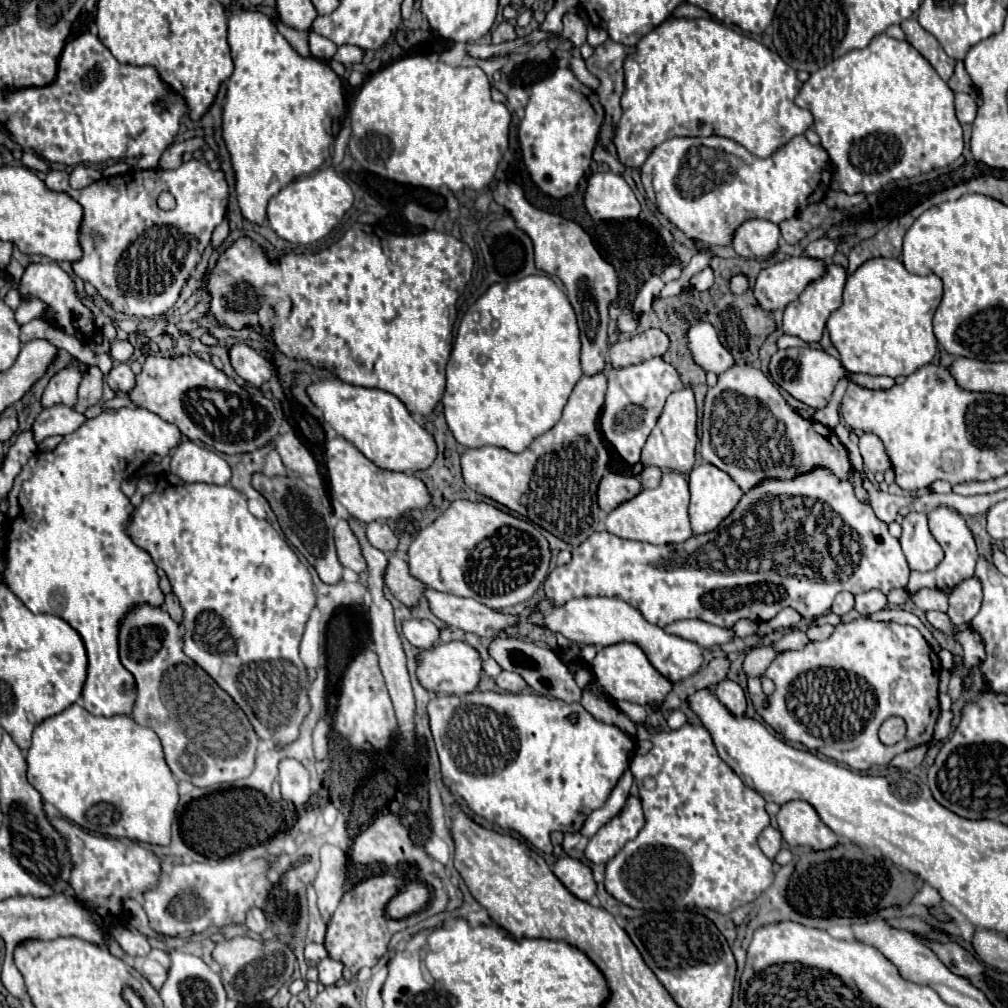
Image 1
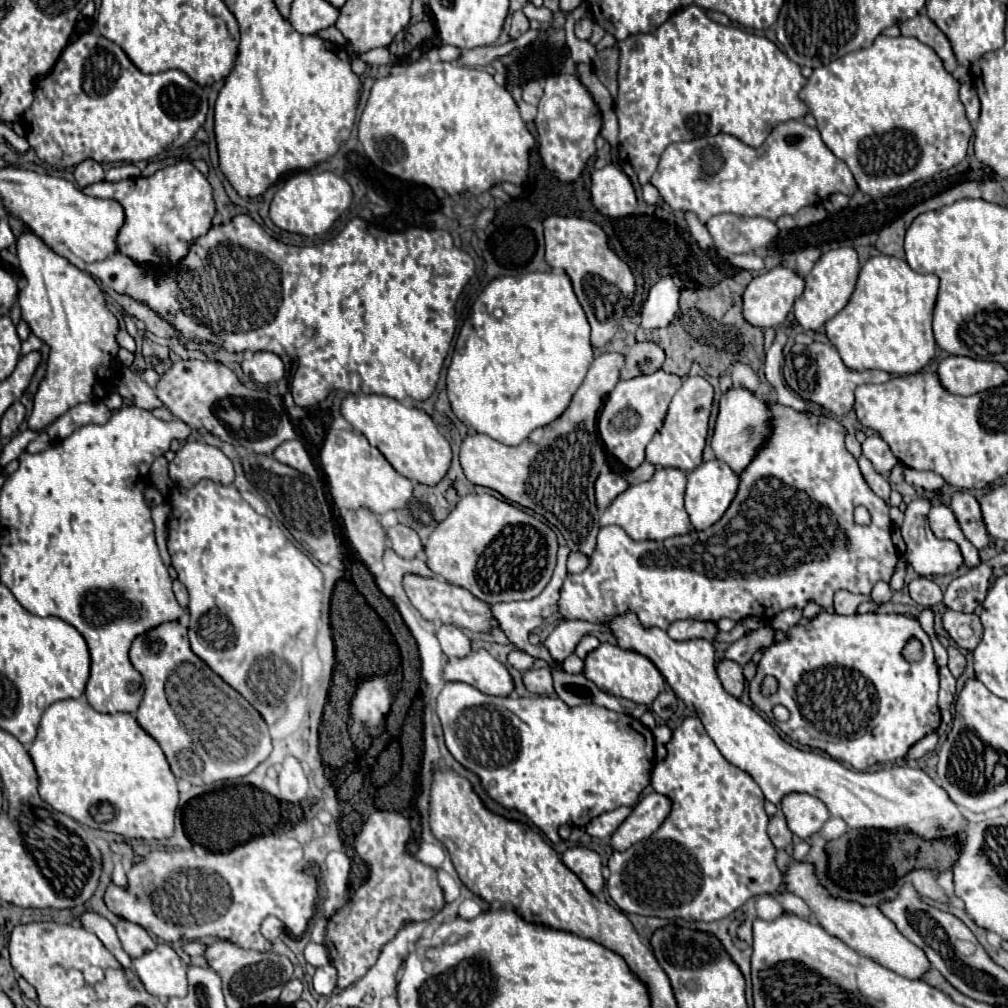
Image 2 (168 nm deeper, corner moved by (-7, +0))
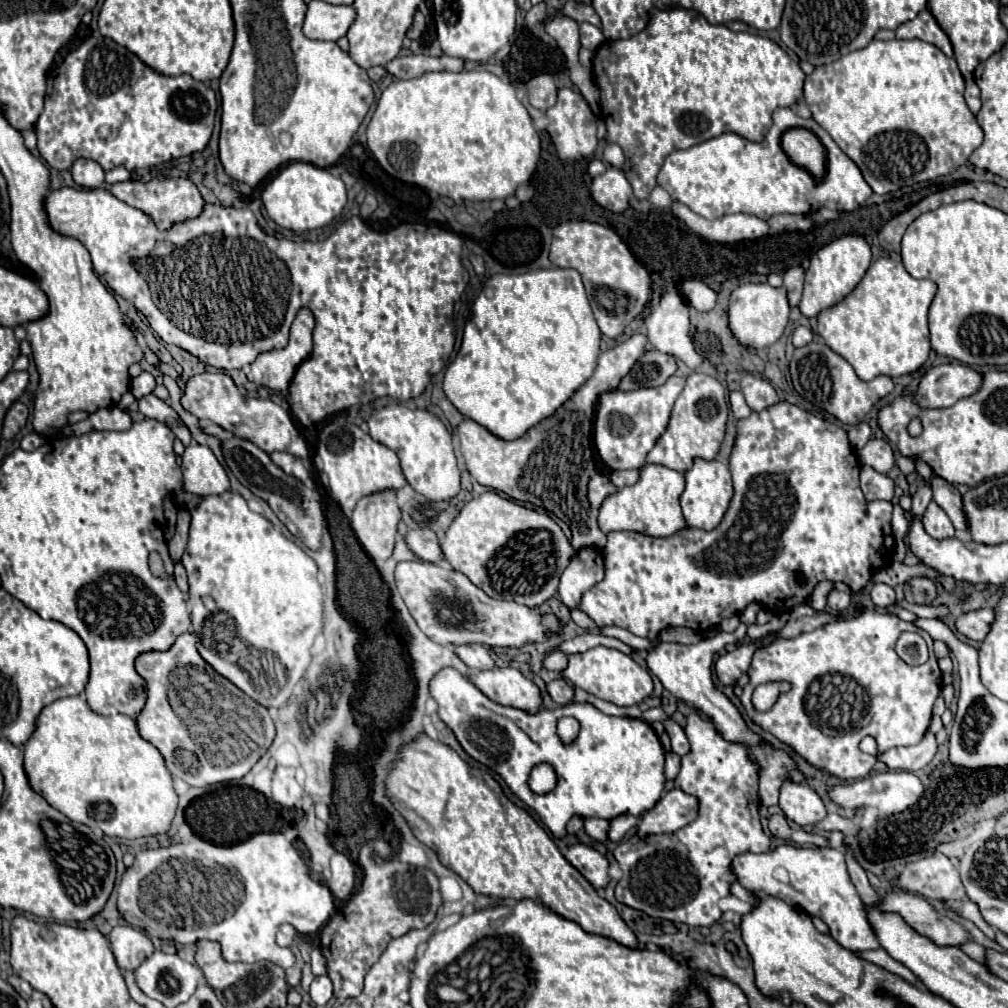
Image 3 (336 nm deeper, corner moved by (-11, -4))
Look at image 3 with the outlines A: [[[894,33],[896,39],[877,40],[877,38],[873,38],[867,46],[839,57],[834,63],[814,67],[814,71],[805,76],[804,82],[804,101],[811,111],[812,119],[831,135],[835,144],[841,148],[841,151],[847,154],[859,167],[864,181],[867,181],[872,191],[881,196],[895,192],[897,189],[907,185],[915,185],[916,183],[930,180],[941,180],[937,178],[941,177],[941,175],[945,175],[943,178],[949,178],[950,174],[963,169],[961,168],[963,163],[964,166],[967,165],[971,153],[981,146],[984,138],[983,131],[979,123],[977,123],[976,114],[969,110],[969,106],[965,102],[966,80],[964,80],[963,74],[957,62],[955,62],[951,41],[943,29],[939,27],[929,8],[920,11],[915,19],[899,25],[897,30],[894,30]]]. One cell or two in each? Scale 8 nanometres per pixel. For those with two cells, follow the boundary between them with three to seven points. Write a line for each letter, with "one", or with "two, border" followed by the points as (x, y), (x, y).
A: two, border (896, 39), (920, 38), (935, 44), (948, 56), (953, 57)

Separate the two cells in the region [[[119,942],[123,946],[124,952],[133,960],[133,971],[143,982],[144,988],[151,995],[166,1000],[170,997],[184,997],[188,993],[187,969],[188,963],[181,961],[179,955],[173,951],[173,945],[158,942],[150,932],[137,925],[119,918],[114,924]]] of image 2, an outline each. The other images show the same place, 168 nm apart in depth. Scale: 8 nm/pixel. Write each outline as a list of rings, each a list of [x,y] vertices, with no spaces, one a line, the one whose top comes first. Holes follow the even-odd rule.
[[[119,918],[114,927],[124,952],[128,953],[128,957],[131,957],[133,961],[136,957],[141,957],[144,953],[155,949],[157,939],[141,925]]]
[[[157,942],[155,949],[136,957],[133,961],[133,971],[143,982],[144,988],[151,995],[166,1000],[170,997],[184,997],[188,993],[187,969],[188,963],[181,961],[179,955],[173,951],[173,945]]]

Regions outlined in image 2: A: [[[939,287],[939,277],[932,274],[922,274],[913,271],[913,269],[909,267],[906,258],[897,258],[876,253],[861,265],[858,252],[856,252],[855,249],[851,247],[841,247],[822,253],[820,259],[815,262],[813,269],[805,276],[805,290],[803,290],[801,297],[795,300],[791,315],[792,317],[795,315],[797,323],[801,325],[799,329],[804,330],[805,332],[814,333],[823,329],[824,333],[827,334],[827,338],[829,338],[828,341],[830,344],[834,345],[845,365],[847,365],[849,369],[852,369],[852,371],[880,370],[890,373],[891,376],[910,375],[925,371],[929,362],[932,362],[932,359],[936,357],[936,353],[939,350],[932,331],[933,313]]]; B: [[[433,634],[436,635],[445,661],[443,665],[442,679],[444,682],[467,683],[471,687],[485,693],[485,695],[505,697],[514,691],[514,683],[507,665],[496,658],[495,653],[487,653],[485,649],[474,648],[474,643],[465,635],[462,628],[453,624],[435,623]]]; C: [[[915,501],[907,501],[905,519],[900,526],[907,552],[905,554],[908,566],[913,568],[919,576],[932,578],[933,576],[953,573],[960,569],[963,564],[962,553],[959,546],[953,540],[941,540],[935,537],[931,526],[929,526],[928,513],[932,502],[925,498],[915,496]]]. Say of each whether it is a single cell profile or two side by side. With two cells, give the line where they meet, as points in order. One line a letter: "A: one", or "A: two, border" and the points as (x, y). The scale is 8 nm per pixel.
A: two, border (861, 265), (849, 300), (823, 328)
B: two, border (473, 647), (465, 656), (447, 660)
C: one

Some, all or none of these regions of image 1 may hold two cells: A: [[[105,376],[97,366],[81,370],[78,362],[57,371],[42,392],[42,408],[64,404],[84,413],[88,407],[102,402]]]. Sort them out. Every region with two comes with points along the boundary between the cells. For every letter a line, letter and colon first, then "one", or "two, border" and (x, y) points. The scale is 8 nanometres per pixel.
A: two, border (84, 371), (78, 385), (77, 398), (73, 408)

